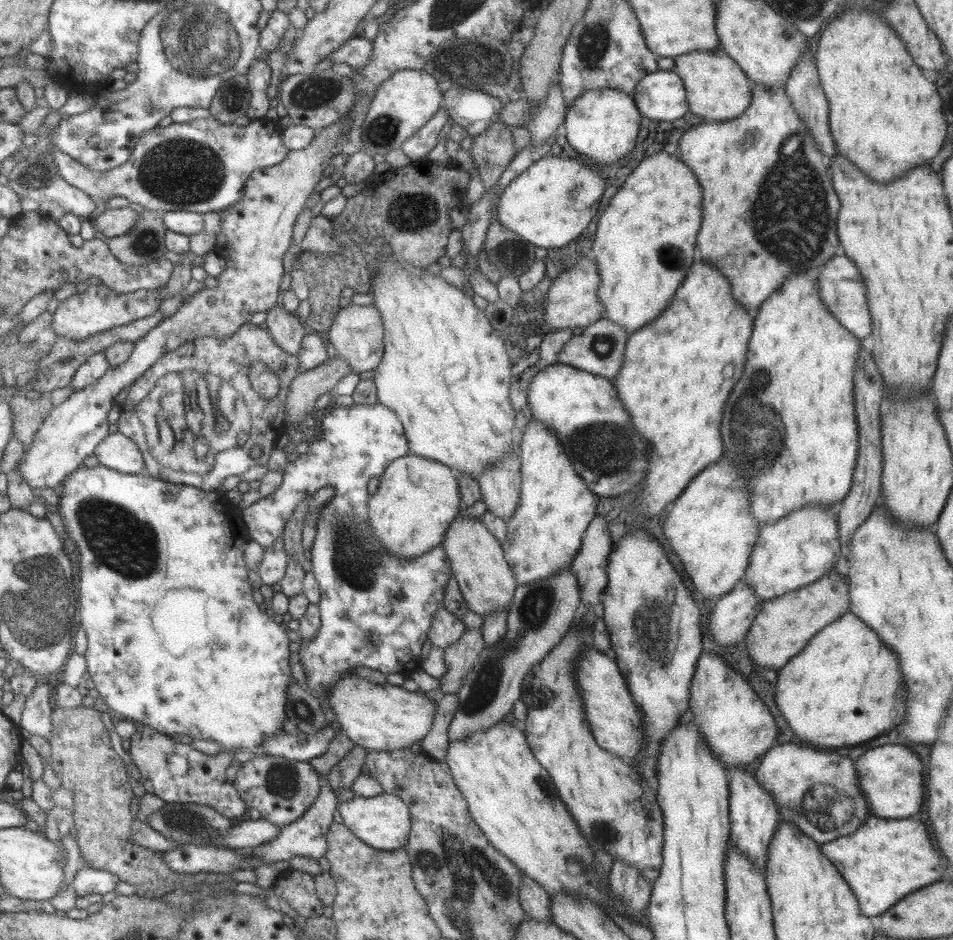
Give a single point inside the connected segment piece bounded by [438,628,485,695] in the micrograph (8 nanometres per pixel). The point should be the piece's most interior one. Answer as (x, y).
(458, 659)

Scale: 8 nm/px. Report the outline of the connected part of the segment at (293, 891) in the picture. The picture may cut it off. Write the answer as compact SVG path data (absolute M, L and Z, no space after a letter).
M287 868L285 872L276 875L270 880L273 882L271 889L274 891L274 894L283 898L298 913L301 919L315 915L319 916L323 912L324 905L315 895L312 877L310 874Z

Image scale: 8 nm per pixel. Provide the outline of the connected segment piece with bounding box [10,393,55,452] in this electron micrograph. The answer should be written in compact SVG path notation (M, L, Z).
M21 393L14 394L10 405L15 412L15 437L25 445L27 452L45 417L49 416L55 407L51 405L51 399L39 397L37 401L31 401Z

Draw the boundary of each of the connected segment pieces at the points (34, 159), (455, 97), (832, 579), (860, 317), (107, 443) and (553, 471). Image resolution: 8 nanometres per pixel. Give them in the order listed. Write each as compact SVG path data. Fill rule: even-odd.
M52 110L50 114L43 118L43 123L39 126L39 134L36 143L31 147L31 156L25 160L19 161L8 174L8 185L23 199L31 198L37 202L45 200L54 200L59 207L62 207L65 213L75 214L87 220L91 220L96 204L86 195L86 193L75 186L71 186L64 178L55 162L53 149L53 136L49 134L50 130L57 129L63 118L58 114L58 110Z
M458 85L445 92L442 99L449 118L470 136L481 134L484 128L499 121L499 110L503 108L495 96Z
M836 568L811 582L811 585L760 602L745 638L749 656L759 666L779 670L785 662L803 650L806 642L816 632L846 614L849 603L847 579L839 576Z
M833 255L823 264L815 280L823 304L845 330L860 340L871 335L871 315L866 301L866 288L859 269L850 258Z
M120 432L108 434L94 448L99 465L117 470L125 474L144 474L144 464L141 453L134 442Z
M532 418L524 426L517 453L520 455L519 506L513 516L506 521L506 542L502 550L509 569L513 571L516 584L523 586L545 580L551 574L555 574L555 571L570 568L571 560L579 550L583 533L596 514L598 497L587 488L577 474L559 439L540 420Z

